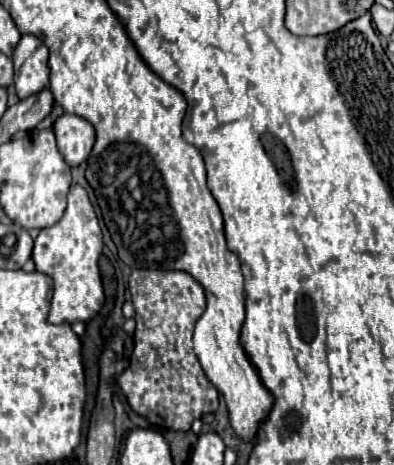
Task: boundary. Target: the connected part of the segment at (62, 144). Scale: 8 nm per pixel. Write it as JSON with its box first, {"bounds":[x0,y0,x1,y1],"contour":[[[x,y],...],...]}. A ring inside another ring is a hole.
{"bounds":[54,113,94,167],"contour":[[[70,113],[60,115],[54,123],[54,133],[56,147],[70,167],[88,159],[94,145],[94,127],[84,117]]]}

